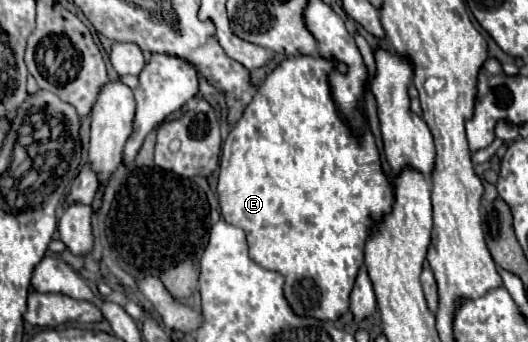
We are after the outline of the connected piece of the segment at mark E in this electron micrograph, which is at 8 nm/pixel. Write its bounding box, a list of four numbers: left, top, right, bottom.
[218,55,394,321]

